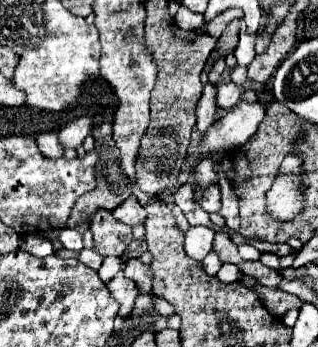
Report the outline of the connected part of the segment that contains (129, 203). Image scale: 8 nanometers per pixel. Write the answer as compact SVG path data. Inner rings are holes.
M127 198L119 208L113 210L113 216L115 220L127 224L127 226L139 226L139 224L145 224L145 218L147 218L147 212L143 210L143 206L137 202L137 198Z

